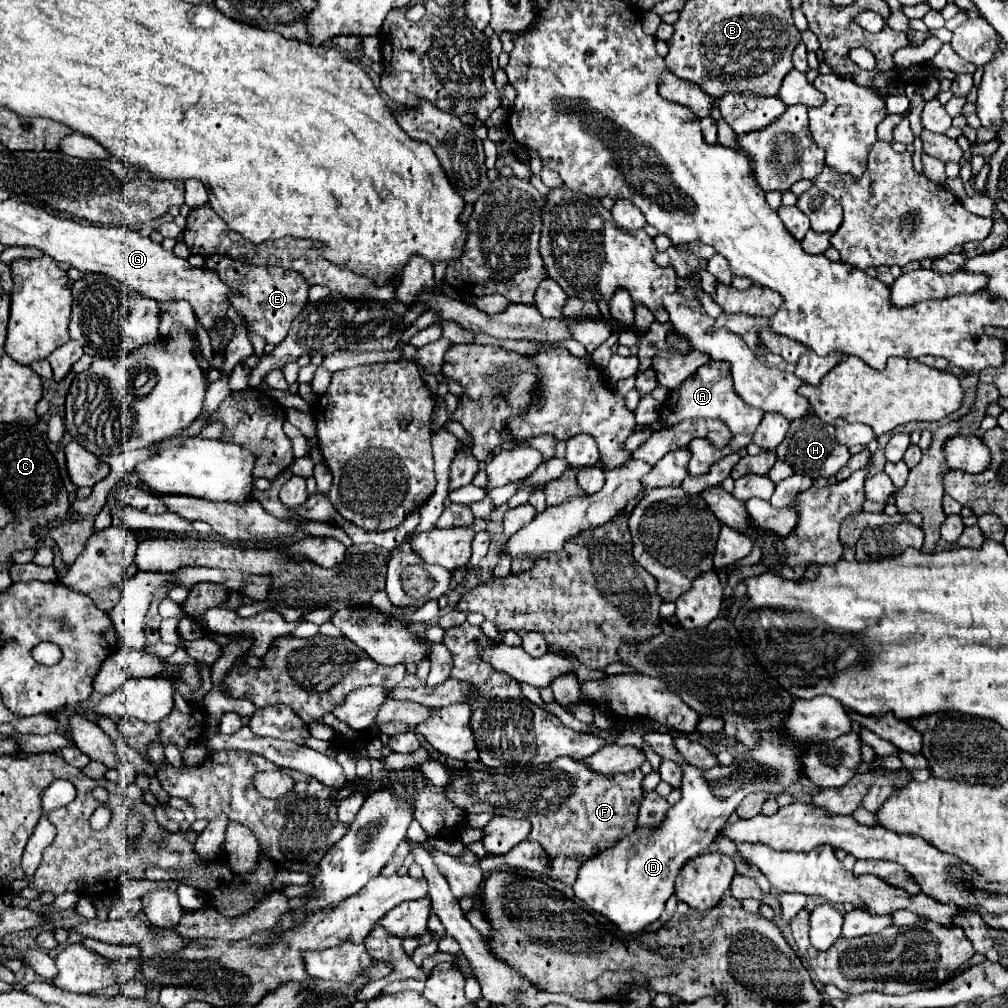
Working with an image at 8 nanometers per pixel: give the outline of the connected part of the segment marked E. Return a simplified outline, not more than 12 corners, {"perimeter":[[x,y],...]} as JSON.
{"perimeter":[[214,253],[248,329],[278,345],[308,301],[294,269]]}

